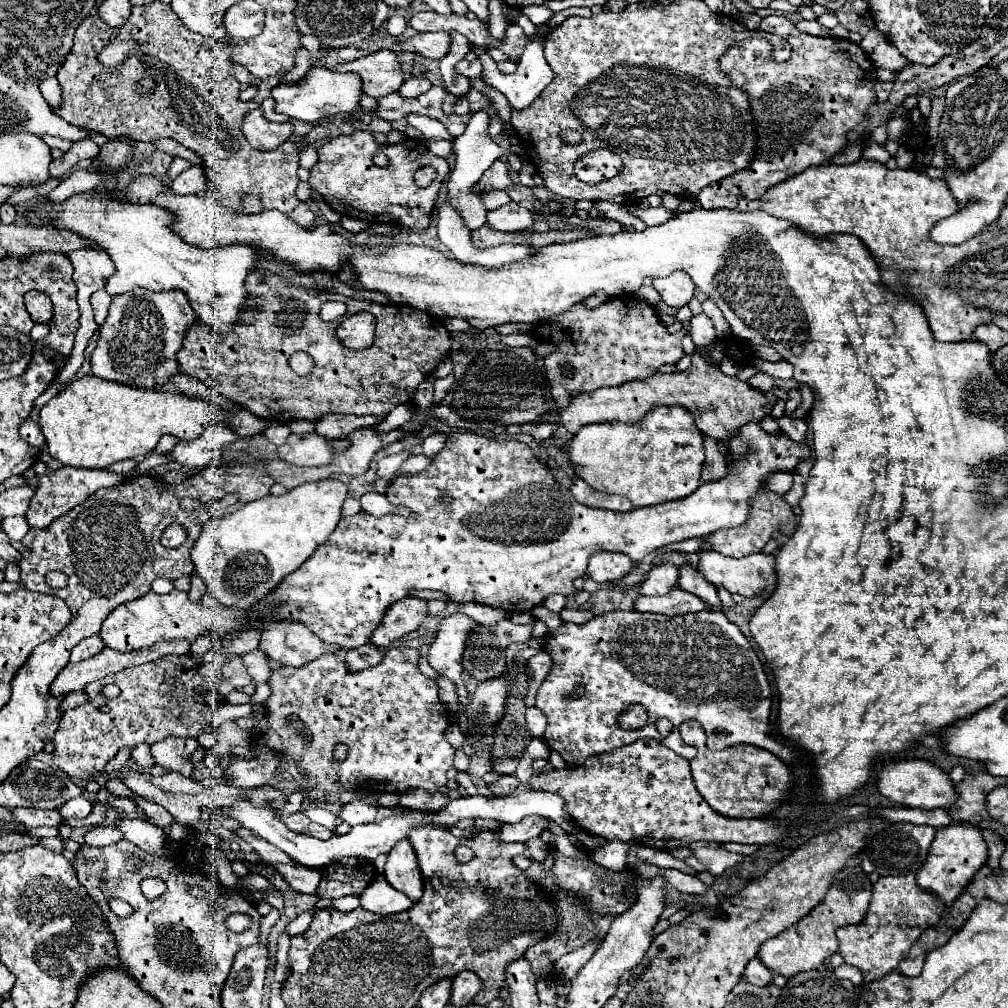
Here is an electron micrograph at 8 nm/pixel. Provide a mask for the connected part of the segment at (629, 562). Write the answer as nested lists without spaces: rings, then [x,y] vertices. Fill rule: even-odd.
[[[595,553],[589,559],[589,577],[597,583],[611,583],[621,579],[623,575],[629,573],[629,569],[633,567],[633,559],[623,555],[623,553]]]

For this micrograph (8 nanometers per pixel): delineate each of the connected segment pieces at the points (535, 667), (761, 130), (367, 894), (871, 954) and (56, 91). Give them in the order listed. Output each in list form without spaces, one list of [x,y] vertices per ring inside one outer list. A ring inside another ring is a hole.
[[[539,651],[537,655],[533,655],[527,663],[527,677],[529,677],[529,687],[527,687],[527,695],[525,695],[525,705],[533,707],[535,703],[535,693],[541,687],[543,679],[547,677],[551,667],[551,657],[545,651]]]
[[[783,15],[761,19],[759,29],[787,39],[793,51],[789,61],[777,63],[769,55],[771,43],[763,37],[753,37],[733,45],[721,57],[721,71],[749,93],[759,145],[757,159],[745,171],[713,183],[699,193],[697,199],[703,209],[737,209],[741,197],[761,199],[775,183],[783,183],[783,179],[799,175],[807,167],[827,163],[847,147],[847,133],[865,119],[867,107],[875,103],[875,67],[859,45],[845,39],[811,37],[797,31],[795,23]]]
[[[377,875],[361,893],[361,907],[379,915],[401,913],[411,909],[411,905],[413,901],[405,893],[393,889],[383,875]]]
[[[913,873],[901,877],[879,877],[879,881],[873,885],[873,897],[865,919],[857,925],[837,929],[839,953],[843,955],[845,963],[863,971],[865,983],[881,979],[897,969],[899,961],[907,957],[911,945],[921,935],[921,929],[933,927],[941,919],[943,911],[945,903],[941,903],[931,891],[919,889]]]
[[[49,77],[49,79],[45,79],[45,81],[41,83],[41,93],[43,93],[45,101],[47,101],[53,109],[61,107],[63,97],[61,97],[61,87],[59,87],[59,83],[57,83],[57,77]]]

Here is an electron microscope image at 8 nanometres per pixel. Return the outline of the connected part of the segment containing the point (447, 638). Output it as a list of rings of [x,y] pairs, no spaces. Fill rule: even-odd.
[[[453,613],[449,617],[443,617],[439,621],[435,641],[427,653],[429,665],[439,675],[445,675],[455,683],[457,695],[459,695],[459,711],[465,711],[469,703],[465,683],[461,679],[461,673],[463,673],[461,655],[465,651],[465,639],[469,637],[469,631],[473,627],[475,627],[475,621],[463,613]]]

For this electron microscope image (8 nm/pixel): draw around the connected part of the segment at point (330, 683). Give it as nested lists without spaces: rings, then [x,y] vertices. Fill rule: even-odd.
[[[397,645],[397,647],[391,647],[383,661],[375,667],[369,667],[369,669],[363,669],[363,671],[357,671],[357,673],[351,673],[347,671],[345,663],[339,661],[339,657],[335,653],[331,655],[323,655],[303,667],[283,667],[279,671],[273,671],[271,673],[271,679],[267,681],[269,687],[273,689],[271,697],[267,699],[265,707],[267,707],[267,715],[265,719],[269,721],[269,731],[259,735],[255,741],[253,741],[253,759],[245,761],[245,759],[239,759],[235,757],[231,767],[225,769],[225,775],[231,777],[231,785],[235,787],[261,787],[261,785],[271,785],[275,789],[281,789],[283,793],[293,793],[297,791],[299,787],[305,787],[309,795],[313,797],[323,797],[327,793],[347,793],[351,787],[359,787],[363,791],[375,791],[375,793],[397,793],[401,795],[403,791],[407,789],[413,789],[413,787],[419,787],[419,789],[427,789],[427,791],[441,791],[447,783],[447,771],[453,767],[453,755],[455,755],[455,749],[445,741],[445,729],[449,725],[449,719],[447,719],[447,707],[443,703],[439,703],[439,697],[437,697],[437,683],[435,679],[429,679],[425,677],[419,667],[419,651],[413,649],[413,647],[405,647],[405,645]],[[337,743],[345,743],[349,747],[349,755],[343,763],[333,763],[333,747]]]

